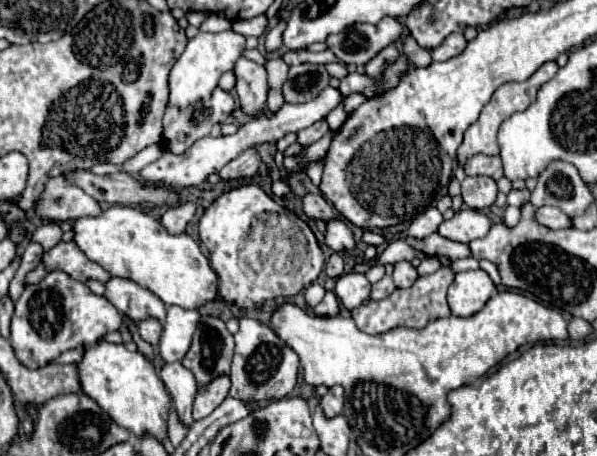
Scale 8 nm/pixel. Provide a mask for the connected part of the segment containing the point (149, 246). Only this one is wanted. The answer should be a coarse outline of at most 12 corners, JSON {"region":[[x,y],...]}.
{"region":[[112,205],[74,223],[110,275],[196,309],[218,277],[186,233]]}

